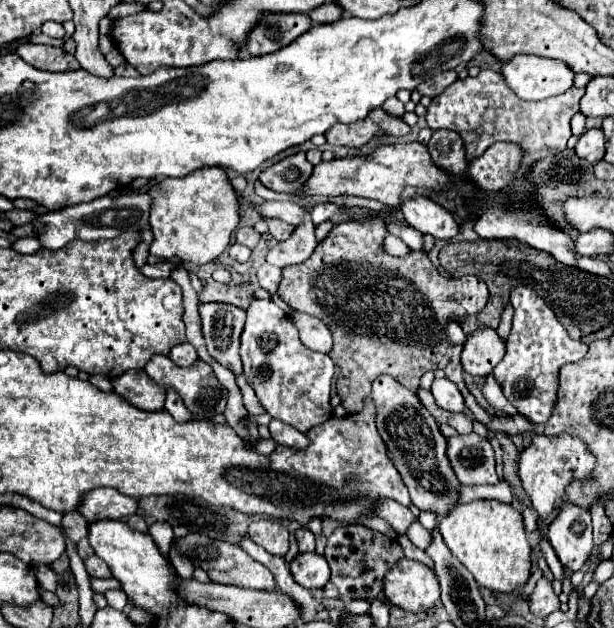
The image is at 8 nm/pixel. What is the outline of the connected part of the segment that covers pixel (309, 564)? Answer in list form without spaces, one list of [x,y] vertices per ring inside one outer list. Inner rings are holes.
[[[297,554],[289,564],[295,582],[309,590],[321,590],[329,582],[329,564],[319,554]]]

